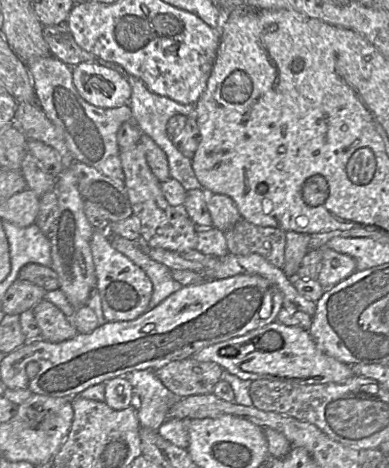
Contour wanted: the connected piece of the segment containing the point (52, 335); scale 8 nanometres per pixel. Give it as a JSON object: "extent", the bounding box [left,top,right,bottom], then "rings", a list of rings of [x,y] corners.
{"extent":[32,299,78,343],"rings":[[[43,299],[32,310],[44,340],[59,343],[78,334],[72,318],[66,317],[53,303]]]}

